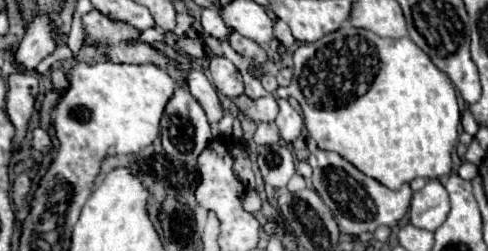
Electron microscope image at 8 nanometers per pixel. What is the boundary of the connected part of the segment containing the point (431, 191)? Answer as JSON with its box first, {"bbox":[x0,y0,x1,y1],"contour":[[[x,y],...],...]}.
{"bbox":[409,180,449,230],"contour":[[[429,180],[425,188],[413,194],[409,220],[417,228],[437,230],[449,214],[449,196],[439,180]]]}

